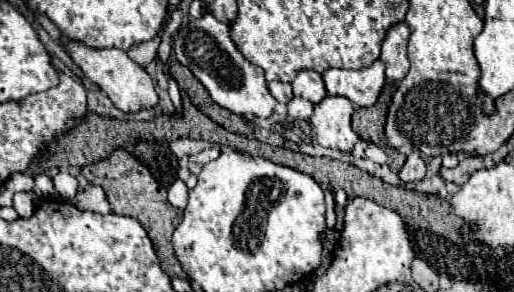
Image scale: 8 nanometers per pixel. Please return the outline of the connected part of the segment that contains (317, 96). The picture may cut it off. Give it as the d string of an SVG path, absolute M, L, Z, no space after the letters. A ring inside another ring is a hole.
M302 70L302 72L298 72L298 76L292 82L292 88L294 88L294 96L310 100L312 104L318 104L318 102L322 102L326 98L324 80L314 70Z

